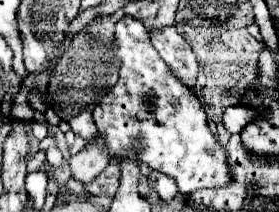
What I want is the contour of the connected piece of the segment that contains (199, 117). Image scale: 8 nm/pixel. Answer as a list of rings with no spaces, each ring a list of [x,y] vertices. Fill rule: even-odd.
[[[126,16],[116,24],[114,52],[122,60],[122,74],[118,84],[94,108],[94,122],[110,154],[128,156],[128,148],[140,142],[144,150],[136,158],[152,170],[174,178],[184,196],[200,188],[222,188],[222,184],[230,184],[224,146],[210,132],[200,100],[178,82],[158,52],[154,52],[140,20]]]

